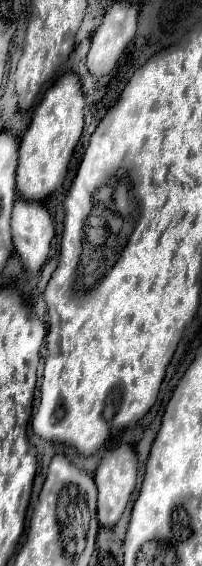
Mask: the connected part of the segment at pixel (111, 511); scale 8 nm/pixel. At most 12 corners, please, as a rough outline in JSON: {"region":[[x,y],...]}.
{"region":[[131,445],[105,451],[95,471],[97,517],[113,527],[137,483]]}

